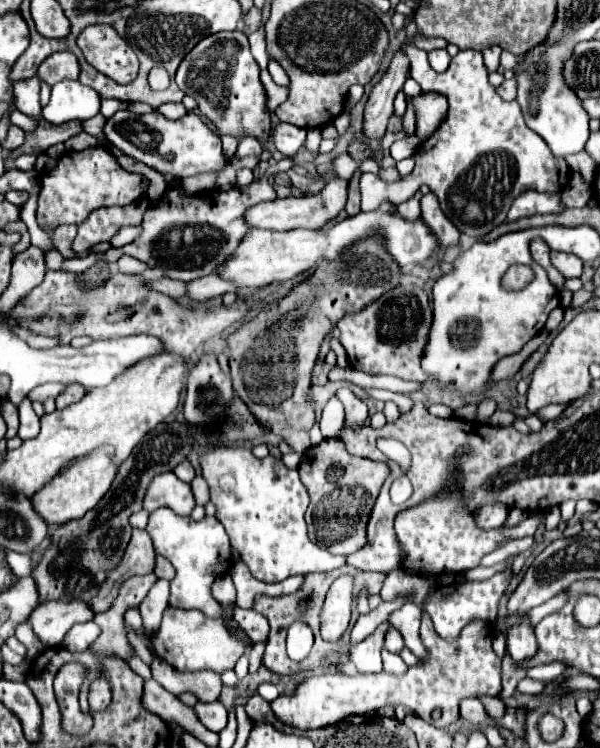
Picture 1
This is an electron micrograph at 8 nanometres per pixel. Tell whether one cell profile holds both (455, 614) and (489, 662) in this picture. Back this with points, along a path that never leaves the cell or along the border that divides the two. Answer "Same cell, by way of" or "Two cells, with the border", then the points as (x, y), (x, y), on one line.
Two cells, with the border (423, 611), (431, 615), (436, 632), (443, 639), (449, 641), (456, 639), (460, 635), (462, 628), (472, 622), (482, 621), (490, 624)

